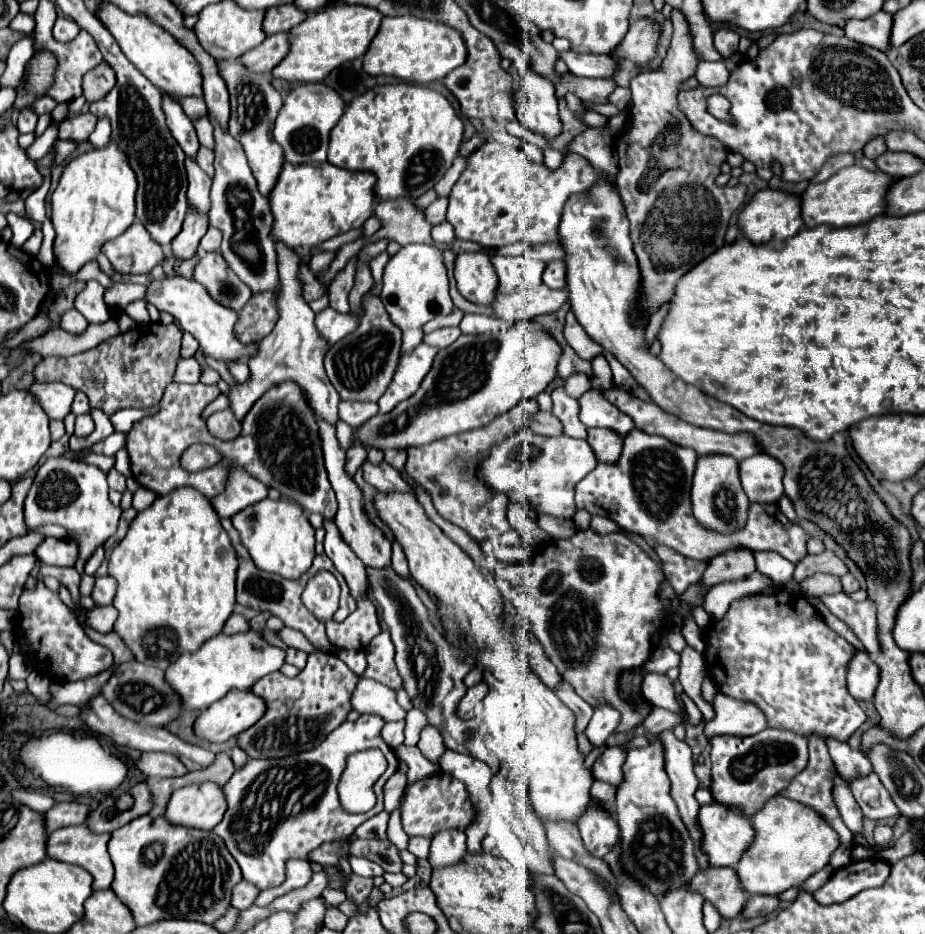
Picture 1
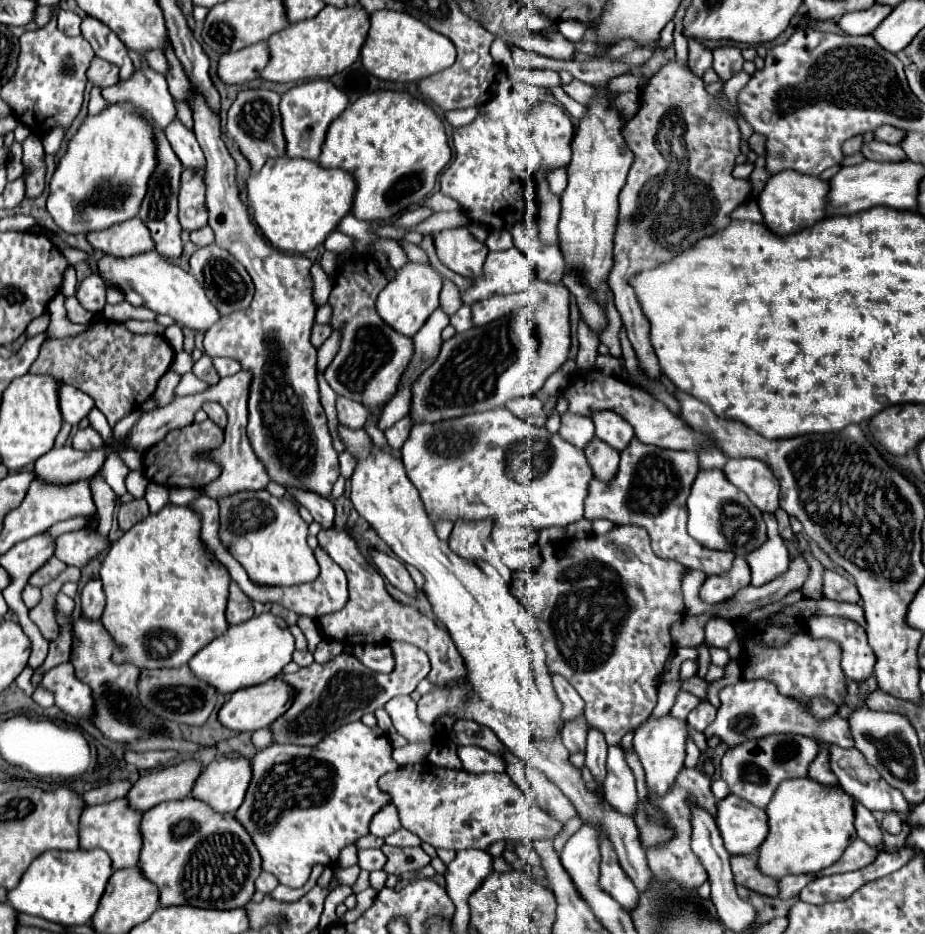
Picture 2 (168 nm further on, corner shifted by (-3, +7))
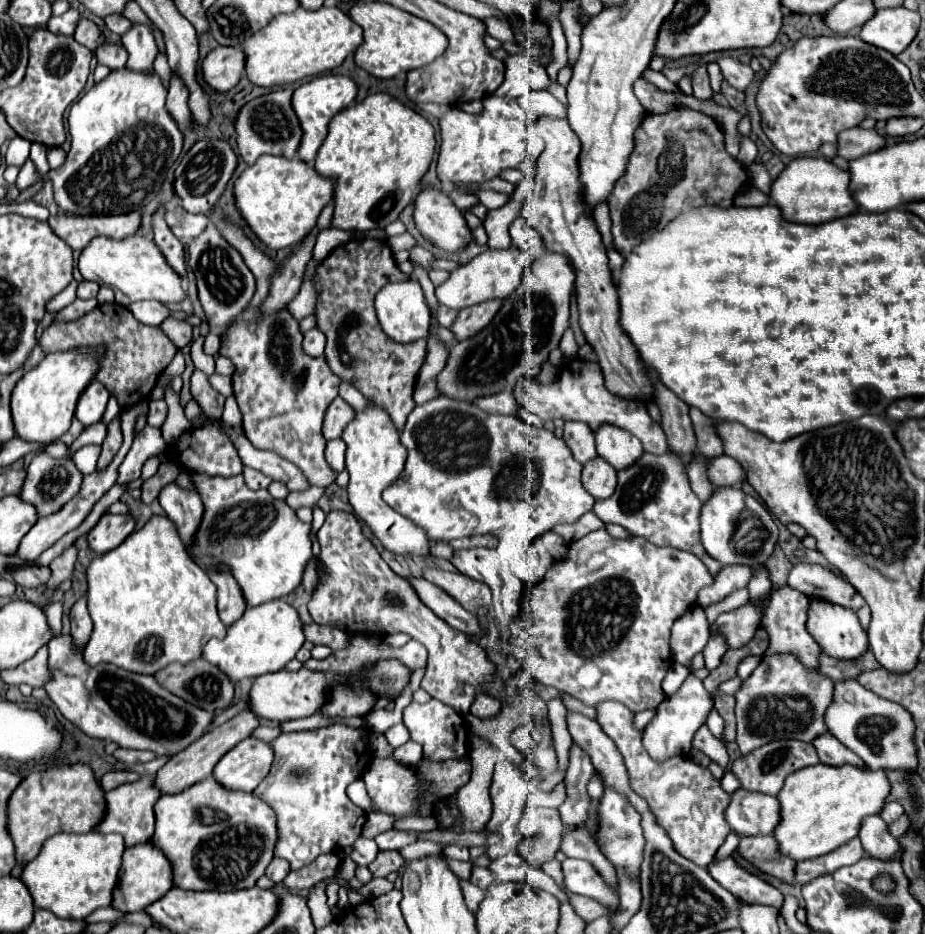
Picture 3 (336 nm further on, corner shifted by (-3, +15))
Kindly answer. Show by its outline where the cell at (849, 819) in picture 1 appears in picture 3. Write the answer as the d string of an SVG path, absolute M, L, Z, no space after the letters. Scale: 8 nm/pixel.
M871 815L861 821L859 839L863 843L865 853L879 857L879 859L887 859L895 855L895 851L899 849L899 841L891 837L887 823L879 815Z

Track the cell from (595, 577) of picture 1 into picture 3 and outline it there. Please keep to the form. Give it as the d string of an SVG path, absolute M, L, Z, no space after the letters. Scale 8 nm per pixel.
M605 529L593 531L589 535L585 535L579 541L573 541L567 549L565 559L555 561L549 571L545 573L545 579L533 587L525 589L525 599L521 603L521 613L517 617L511 619L509 623L509 645L511 645L511 653L519 657L519 661L523 663L523 667L539 681L545 685L553 685L557 687L561 693L569 693L575 699L579 699L583 705L595 707L601 701L619 701L623 703L629 711L639 713L643 709L655 709L655 705L659 705L659 701L665 699L665 693L661 689L661 681L667 673L667 669L671 667L671 649L669 649L669 637L671 637L671 627L673 623L683 615L683 611L693 605L697 601L697 591L705 585L711 585L713 577L707 571L707 567L703 565L703 561L699 561L697 555L687 553L687 551L679 551L673 547L657 547L651 545L649 541L645 541L643 537L627 537L627 539L613 539Z

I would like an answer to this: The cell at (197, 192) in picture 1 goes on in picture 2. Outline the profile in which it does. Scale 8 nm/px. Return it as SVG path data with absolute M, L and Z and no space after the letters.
M179 119L171 121L171 125L165 127L165 137L167 137L171 149L175 149L175 155L181 159L183 167L201 169L205 165L205 157L195 139L195 133L191 129L187 129Z

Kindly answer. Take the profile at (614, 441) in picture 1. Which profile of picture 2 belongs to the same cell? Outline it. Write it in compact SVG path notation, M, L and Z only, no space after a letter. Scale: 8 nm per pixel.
M595 437L591 445L585 449L585 455L587 455L587 463L591 465L593 479L611 483L615 473L619 471L619 451L611 449L601 439Z

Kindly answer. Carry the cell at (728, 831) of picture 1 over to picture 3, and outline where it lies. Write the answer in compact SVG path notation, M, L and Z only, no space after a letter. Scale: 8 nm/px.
M737 789L731 795L729 807L725 809L725 821L739 837L771 835L775 825L779 823L777 797Z

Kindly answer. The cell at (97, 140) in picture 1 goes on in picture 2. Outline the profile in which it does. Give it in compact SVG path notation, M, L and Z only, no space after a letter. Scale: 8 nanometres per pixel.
M93 87L91 89L91 99L89 99L89 113L95 115L99 111L103 111L107 105L107 101L101 97L101 89L99 87Z

